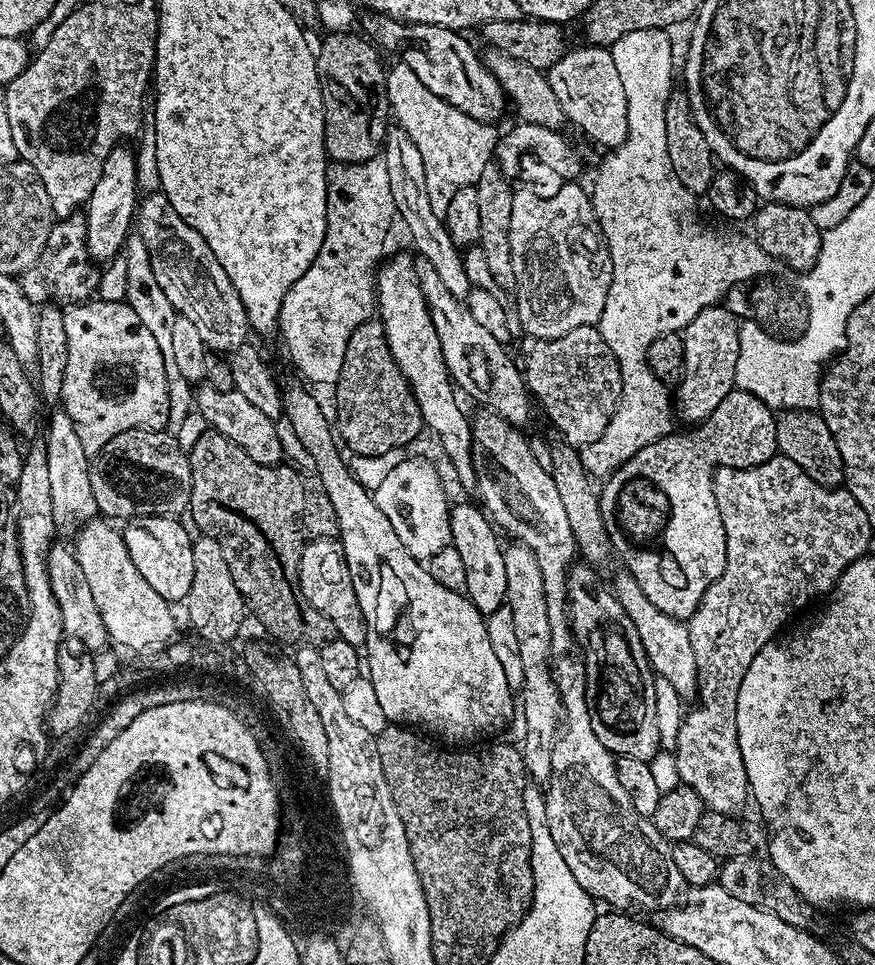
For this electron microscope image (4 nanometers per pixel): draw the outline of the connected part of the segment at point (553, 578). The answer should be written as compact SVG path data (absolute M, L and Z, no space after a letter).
M480 410L472 421L472 465L476 482L475 491L480 491L479 503L489 520L505 537L534 550L534 558L538 558L538 570L542 570L542 582L546 586L546 606L550 614L552 627L552 647L557 653L568 648L570 637L570 621L566 611L568 602L568 570L577 559L574 530L570 530L570 521L566 518L566 510L562 506L562 498L558 495L558 486L554 486L551 472L544 470L534 458L529 444L529 437L517 425L506 422L498 413L489 410Z

